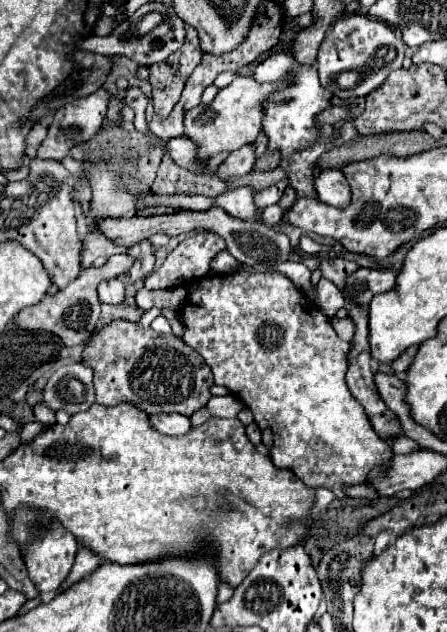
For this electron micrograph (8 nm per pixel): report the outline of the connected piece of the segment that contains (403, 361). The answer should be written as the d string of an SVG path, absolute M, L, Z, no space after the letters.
M409 346L405 352L401 352L401 356L397 356L393 362L391 362L391 368L393 372L405 372L409 368L409 364L413 362L413 356L417 352L417 346Z

